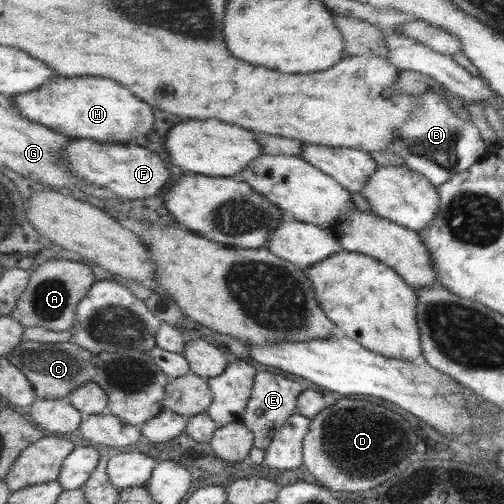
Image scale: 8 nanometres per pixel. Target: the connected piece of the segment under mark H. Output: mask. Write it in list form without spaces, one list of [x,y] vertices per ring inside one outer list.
[[[57,77],[37,90],[11,97],[19,110],[23,111],[23,115],[33,123],[42,123],[59,134],[75,139],[125,144],[137,136],[145,136],[155,122],[155,108],[151,104],[122,83],[110,78]]]

